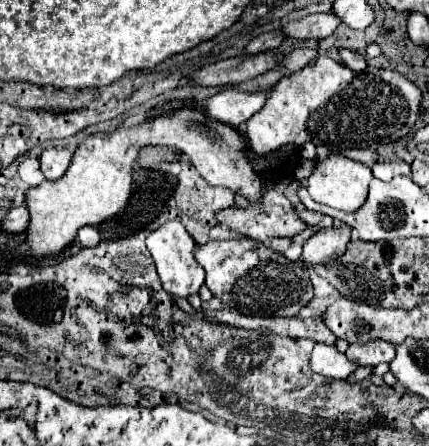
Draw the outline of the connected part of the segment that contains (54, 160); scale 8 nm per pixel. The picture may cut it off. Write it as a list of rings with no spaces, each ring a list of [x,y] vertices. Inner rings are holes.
[[[46,147],[40,155],[40,169],[44,173],[46,179],[50,181],[56,181],[60,179],[66,169],[70,167],[70,159],[72,159],[72,153],[68,149],[56,149],[56,147]]]

